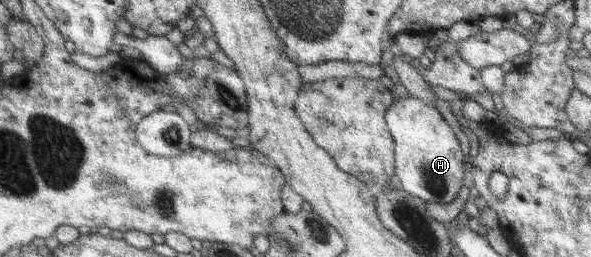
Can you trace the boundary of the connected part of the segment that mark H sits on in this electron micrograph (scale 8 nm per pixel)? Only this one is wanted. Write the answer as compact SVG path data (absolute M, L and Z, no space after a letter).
M414 96L394 100L384 119L394 141L394 169L401 189L408 195L428 203L441 203L446 207L456 201L463 186L466 156L452 127L434 106Z

